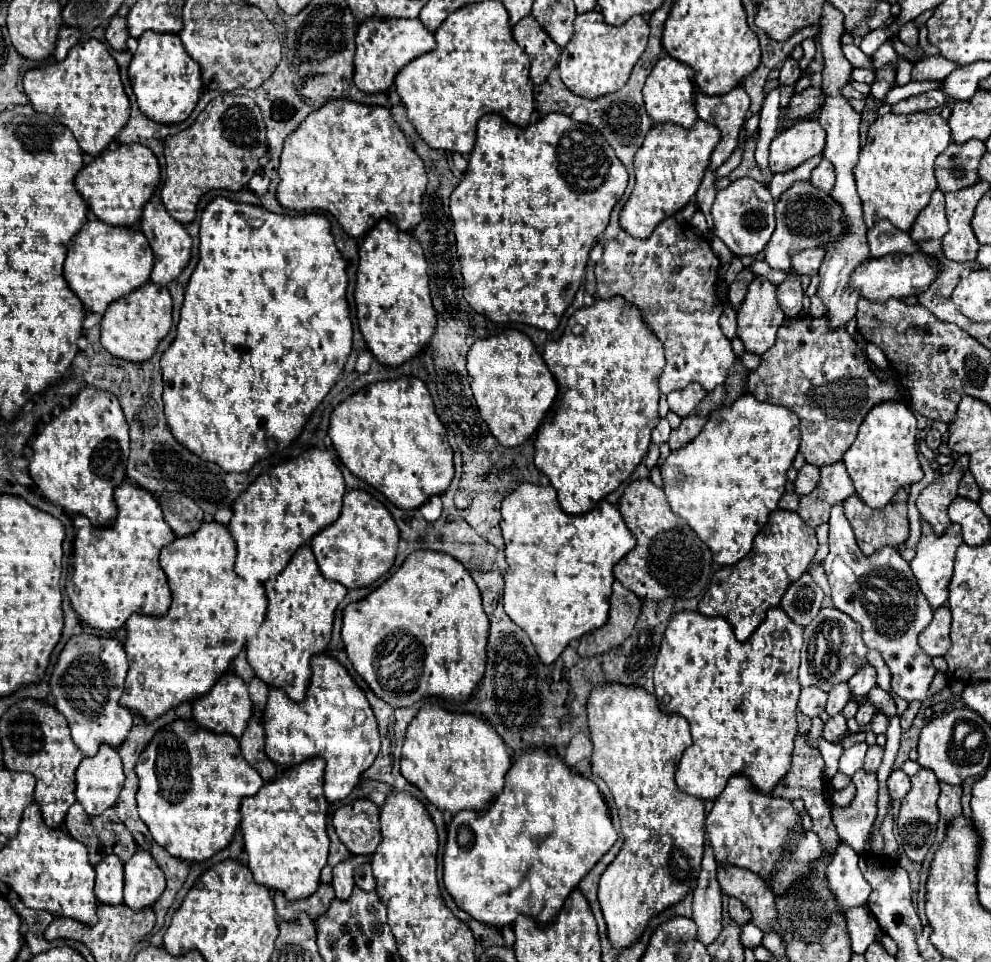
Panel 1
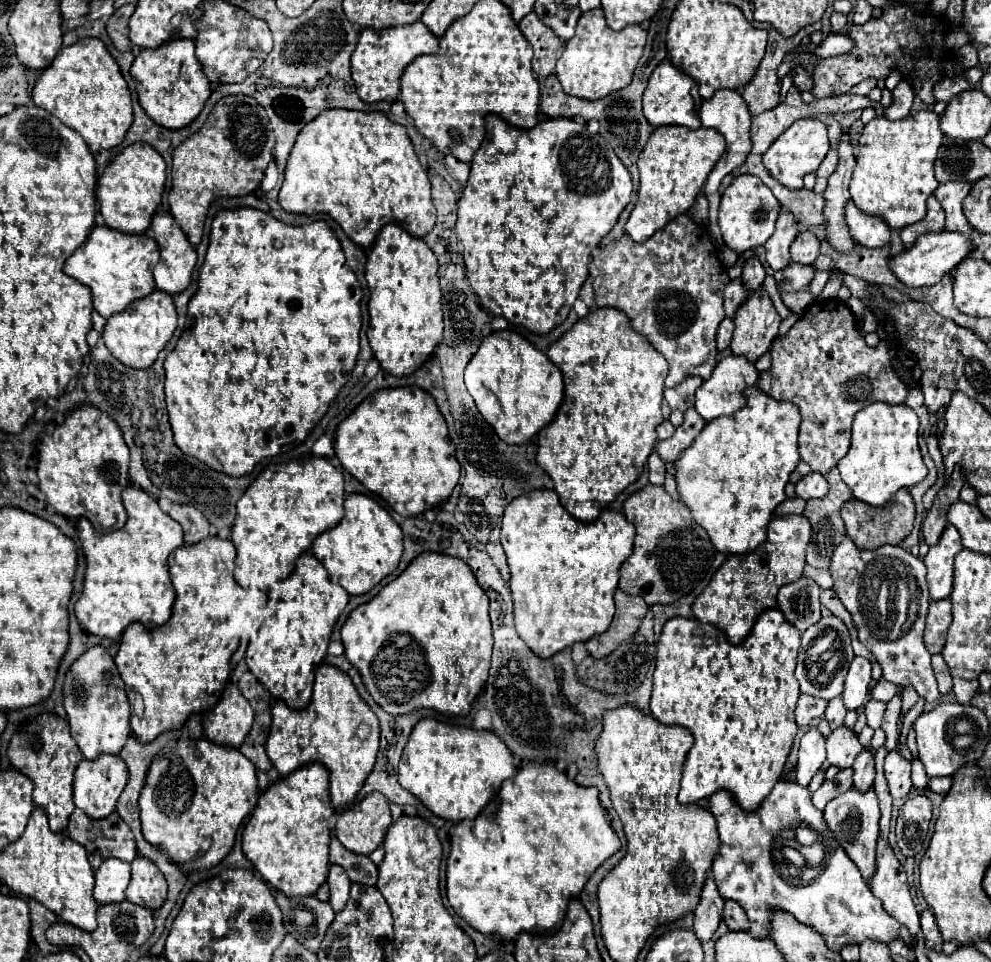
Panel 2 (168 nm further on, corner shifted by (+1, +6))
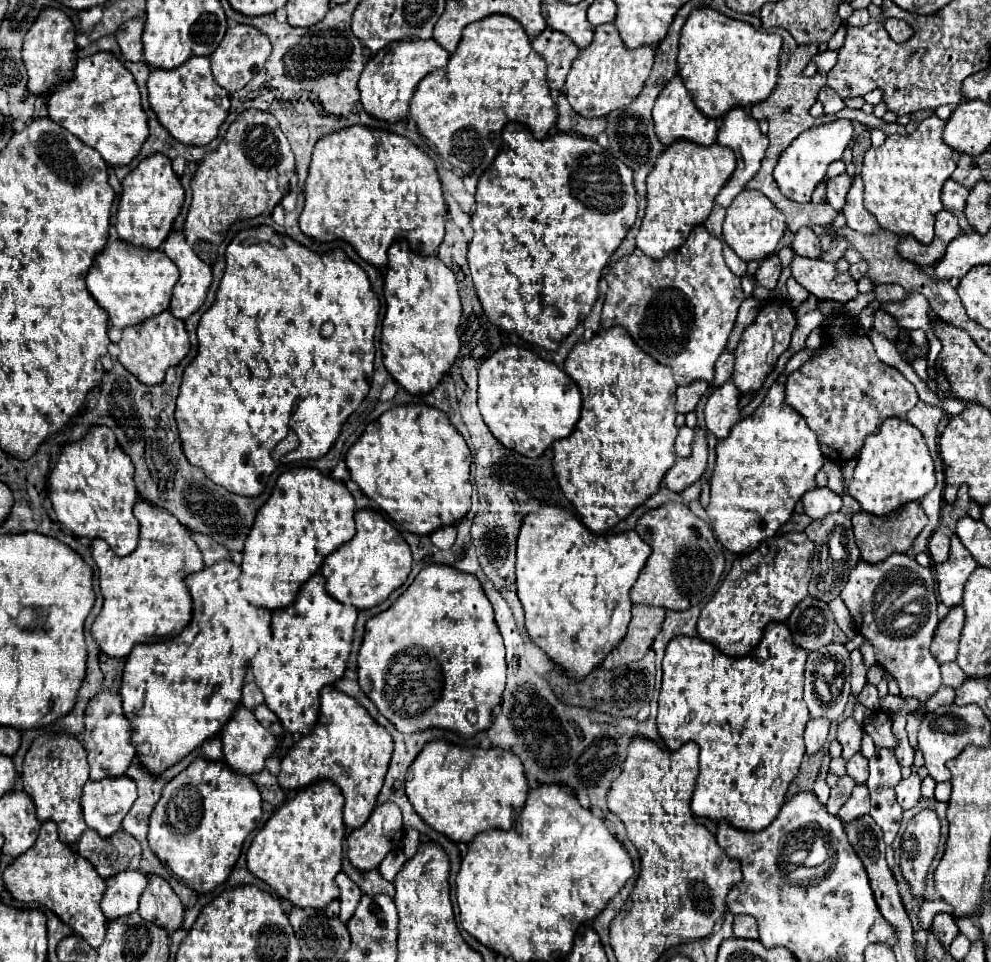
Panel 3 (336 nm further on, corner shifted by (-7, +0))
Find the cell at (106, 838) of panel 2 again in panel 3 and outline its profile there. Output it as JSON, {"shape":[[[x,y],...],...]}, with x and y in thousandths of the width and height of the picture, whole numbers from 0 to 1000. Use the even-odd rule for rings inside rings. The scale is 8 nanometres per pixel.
{"shape":[[[88,862],[78,880],[82,891],[88,891],[104,914],[128,903],[138,903],[142,895],[140,874],[126,864],[118,864],[112,870],[102,870],[100,866]]]}

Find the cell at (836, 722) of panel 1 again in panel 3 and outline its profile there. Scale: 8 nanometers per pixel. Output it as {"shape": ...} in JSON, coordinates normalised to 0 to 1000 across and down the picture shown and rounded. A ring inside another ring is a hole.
{"shape":[[[863,783],[855,791],[855,806],[861,808],[865,814],[875,812],[875,787],[871,787],[871,783]]]}

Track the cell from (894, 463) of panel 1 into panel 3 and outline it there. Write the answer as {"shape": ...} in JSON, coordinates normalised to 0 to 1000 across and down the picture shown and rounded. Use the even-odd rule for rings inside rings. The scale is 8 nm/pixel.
{"shape":[[[897,433],[887,442],[885,450],[875,452],[865,473],[865,488],[857,502],[857,515],[867,521],[871,531],[895,535],[917,521],[927,521],[941,506],[943,483],[929,448],[915,436]]]}

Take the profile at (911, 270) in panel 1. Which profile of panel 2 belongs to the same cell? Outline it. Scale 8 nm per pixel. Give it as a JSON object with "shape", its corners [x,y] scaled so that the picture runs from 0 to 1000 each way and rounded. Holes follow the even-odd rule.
{"shape":[[[933,242],[929,244],[919,259],[913,259],[909,265],[899,269],[899,282],[917,298],[931,298],[931,296],[943,296],[950,292],[952,286],[956,286],[962,278],[966,278],[972,269],[978,267],[982,261],[982,251],[976,244],[968,242]]]}

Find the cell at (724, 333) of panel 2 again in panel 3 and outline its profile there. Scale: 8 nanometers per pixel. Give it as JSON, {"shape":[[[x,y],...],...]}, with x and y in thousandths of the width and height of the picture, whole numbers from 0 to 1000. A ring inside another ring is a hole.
{"shape":[[[732,363],[728,367],[728,371],[721,377],[721,394],[719,394],[719,402],[730,400],[730,396],[734,396],[734,392],[738,392],[740,388],[740,379],[742,379],[742,367],[738,363]]]}

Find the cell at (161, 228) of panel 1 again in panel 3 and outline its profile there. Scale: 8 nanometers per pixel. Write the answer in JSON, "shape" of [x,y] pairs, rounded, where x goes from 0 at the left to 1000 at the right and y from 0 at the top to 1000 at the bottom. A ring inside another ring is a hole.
{"shape":[[[183,240],[171,242],[164,253],[164,261],[181,280],[181,292],[175,298],[171,323],[181,332],[189,332],[205,317],[209,309],[213,278],[195,263]]]}

